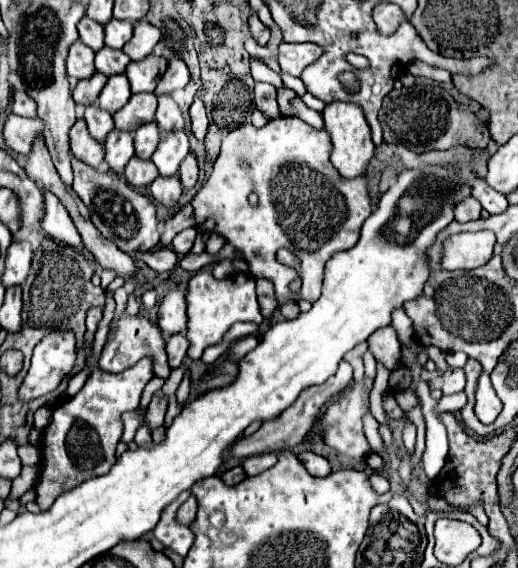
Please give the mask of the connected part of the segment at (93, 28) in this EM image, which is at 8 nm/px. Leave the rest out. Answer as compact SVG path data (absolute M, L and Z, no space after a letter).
M84 16L78 24L78 32L80 32L80 40L90 46L94 52L100 50L104 46L104 26L90 20L88 16Z

